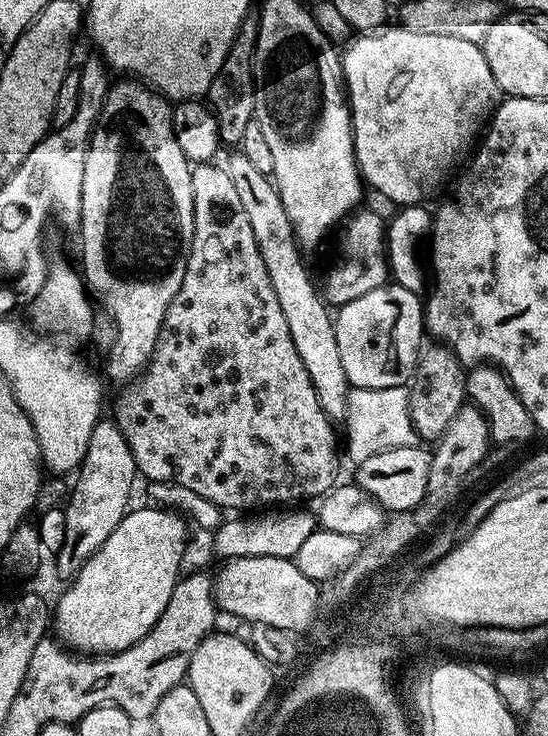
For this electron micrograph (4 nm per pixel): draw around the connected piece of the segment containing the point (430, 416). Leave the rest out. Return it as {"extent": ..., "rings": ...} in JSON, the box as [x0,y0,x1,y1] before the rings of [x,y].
{"extent":[408,346,466,442],"rings":[[[447,346],[425,347],[420,353],[420,359],[416,362],[416,368],[412,371],[410,387],[408,388],[408,405],[412,415],[412,425],[416,427],[417,437],[421,441],[431,440],[436,442],[447,430],[454,416],[466,403],[464,394],[465,365],[451,348]]]}

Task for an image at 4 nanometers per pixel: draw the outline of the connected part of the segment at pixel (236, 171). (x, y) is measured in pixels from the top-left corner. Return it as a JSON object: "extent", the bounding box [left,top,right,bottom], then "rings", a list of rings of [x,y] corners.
{"extent":[226,154,350,421],"rings":[[[233,154],[226,161],[226,167],[230,178],[234,181],[238,199],[242,202],[242,210],[246,210],[246,218],[254,230],[262,262],[266,262],[266,270],[270,274],[270,286],[274,286],[278,306],[282,306],[282,314],[286,314],[286,326],[290,326],[290,338],[294,338],[294,348],[298,350],[298,358],[302,358],[302,366],[306,366],[306,374],[310,374],[310,382],[314,382],[318,402],[332,421],[343,421],[348,415],[350,385],[346,378],[346,369],[342,367],[342,358],[338,354],[334,316],[317,281],[315,284],[311,274],[304,269],[304,260],[300,257],[301,245],[282,206],[276,185],[269,176],[261,174],[242,155]]]}

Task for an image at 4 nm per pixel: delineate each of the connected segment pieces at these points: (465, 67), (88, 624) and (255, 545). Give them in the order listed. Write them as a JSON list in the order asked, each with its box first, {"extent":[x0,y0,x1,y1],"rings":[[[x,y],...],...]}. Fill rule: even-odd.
[{"extent":[342,26,498,206],"rings":[[[385,26],[357,35],[343,49],[342,67],[348,110],[352,113],[354,154],[363,183],[382,190],[398,206],[424,202],[448,175],[457,171],[456,163],[473,151],[474,141],[487,125],[498,96],[483,47],[446,34],[414,34],[414,30]]]},{"extent":[54,507,188,654],"rings":[[[133,507],[122,518],[122,522],[118,522],[118,530],[114,530],[114,534],[110,534],[110,538],[106,538],[106,542],[102,542],[102,546],[94,553],[86,562],[86,566],[82,566],[82,570],[78,575],[73,576],[68,588],[60,596],[60,601],[54,604],[54,632],[61,644],[69,649],[75,650],[80,654],[111,654],[113,652],[121,652],[130,646],[134,646],[134,642],[138,642],[148,633],[152,627],[158,622],[158,618],[162,618],[162,614],[166,610],[166,602],[170,602],[170,594],[174,594],[174,586],[176,581],[181,579],[180,563],[184,560],[184,547],[188,544],[188,528],[185,517],[176,510],[167,512],[164,508],[136,508]]]},{"extent":[211,506,318,558],"rings":[[[284,506],[279,510],[260,510],[255,514],[240,514],[237,520],[225,519],[223,524],[216,531],[211,533],[212,548],[223,558],[233,558],[238,556],[284,556],[295,557],[296,551],[310,538],[313,531],[318,528],[317,517],[310,511],[303,512],[300,506]]]}]

